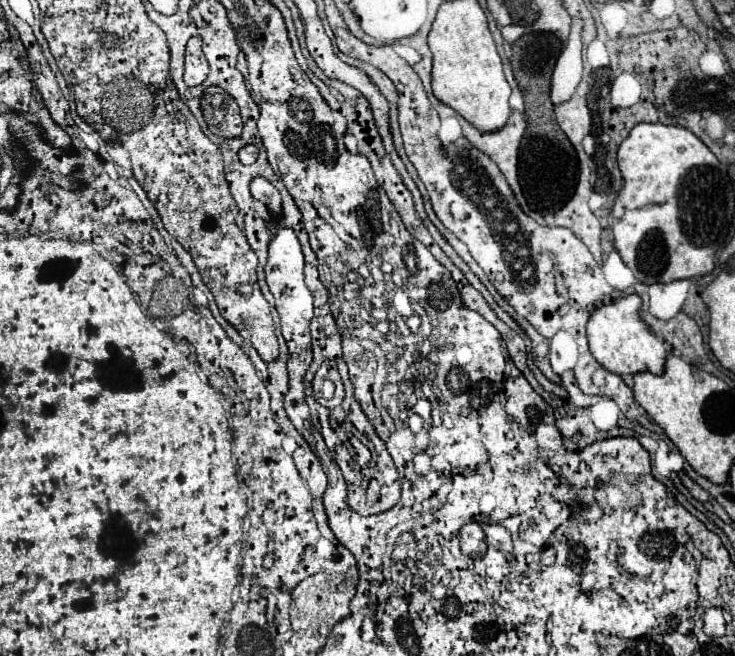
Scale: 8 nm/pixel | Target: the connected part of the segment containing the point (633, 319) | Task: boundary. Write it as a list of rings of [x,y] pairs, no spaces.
[[[625,296],[619,300],[613,300],[611,304],[603,304],[597,308],[589,322],[587,322],[587,340],[589,340],[589,350],[593,358],[609,372],[619,374],[619,376],[633,376],[639,372],[651,372],[651,374],[663,374],[665,360],[667,360],[667,346],[651,334],[645,322],[639,318],[639,306],[641,298],[639,296]]]

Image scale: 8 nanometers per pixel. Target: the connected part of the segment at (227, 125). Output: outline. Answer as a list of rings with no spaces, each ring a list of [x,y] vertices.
[[[209,86],[201,96],[201,112],[209,130],[217,136],[233,138],[243,130],[239,118],[239,106],[235,100],[219,86]]]

